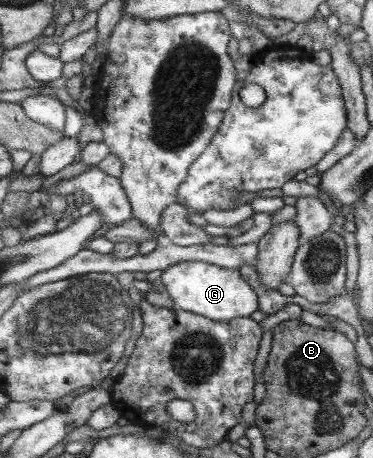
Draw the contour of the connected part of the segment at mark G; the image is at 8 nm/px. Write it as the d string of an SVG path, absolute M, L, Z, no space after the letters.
M205 261L173 264L163 271L159 281L174 300L175 308L205 316L213 321L229 322L238 318L249 318L259 308L257 292L251 288L238 270L221 268Z

